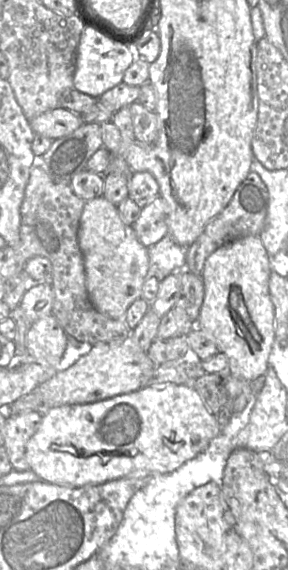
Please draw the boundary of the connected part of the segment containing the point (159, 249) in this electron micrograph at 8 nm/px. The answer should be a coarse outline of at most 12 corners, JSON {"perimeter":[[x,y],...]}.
{"perimeter":[[169,234],[148,247],[150,275],[185,269],[188,248]]}

